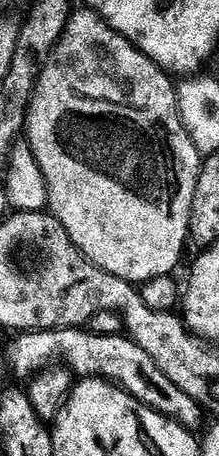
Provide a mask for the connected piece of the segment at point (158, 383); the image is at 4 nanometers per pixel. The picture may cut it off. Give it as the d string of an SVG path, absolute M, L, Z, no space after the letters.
M67 328L65 330L51 330L49 332L34 332L30 338L18 350L18 366L22 370L38 370L49 362L67 362L69 369L79 379L87 380L97 378L121 386L127 390L136 400L140 400L148 408L160 412L165 418L171 418L179 422L187 430L197 431L197 426L202 422L203 407L199 406L188 392L176 388L160 368L156 368L156 360L144 352L144 348L130 339L128 336L118 334L85 334L82 328Z

